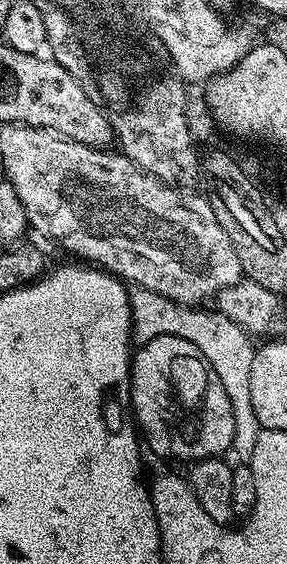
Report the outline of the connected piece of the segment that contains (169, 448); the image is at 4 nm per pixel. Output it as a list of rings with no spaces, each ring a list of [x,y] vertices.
[[[159,336],[133,351],[130,408],[146,441],[147,451],[149,448],[156,456],[169,456],[172,460],[187,462],[211,460],[223,457],[224,451],[227,453],[234,442],[234,413],[230,398],[198,346],[194,346],[194,342],[186,342],[184,336]]]

